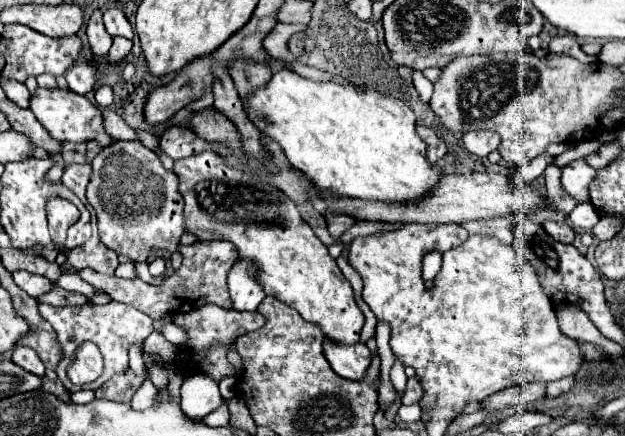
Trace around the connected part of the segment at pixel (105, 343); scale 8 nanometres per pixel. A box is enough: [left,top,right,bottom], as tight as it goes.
[39,303,152,393]

